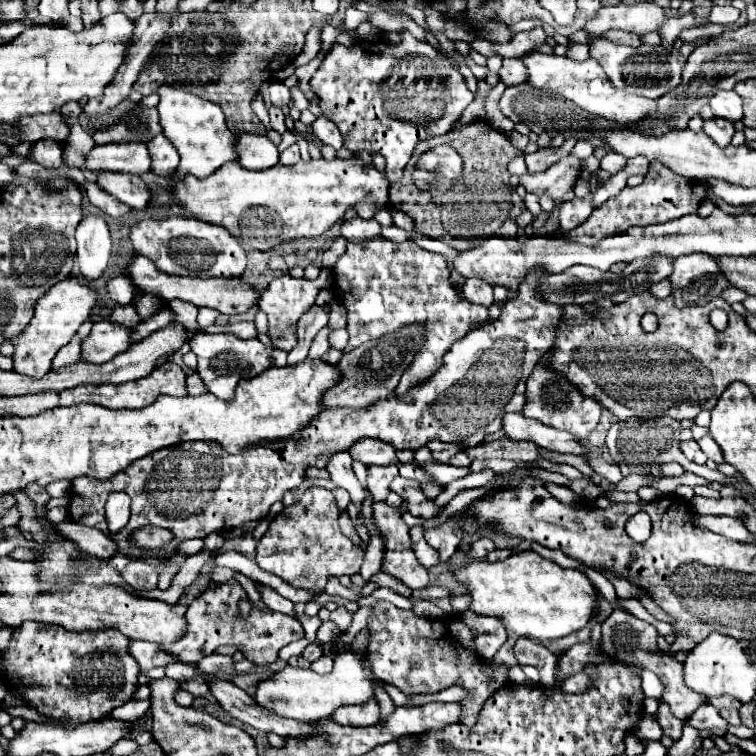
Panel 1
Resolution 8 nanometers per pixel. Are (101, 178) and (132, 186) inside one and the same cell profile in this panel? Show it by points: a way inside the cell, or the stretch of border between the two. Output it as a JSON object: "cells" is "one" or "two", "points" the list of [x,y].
{"cells":"one","points":[[117,185]]}

